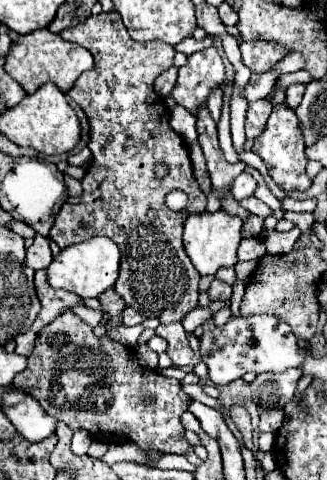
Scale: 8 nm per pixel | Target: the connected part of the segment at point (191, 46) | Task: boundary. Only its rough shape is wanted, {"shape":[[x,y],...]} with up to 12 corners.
{"shape":[[189,37],[178,43],[175,51],[193,55],[213,45],[213,37],[203,41]]}

